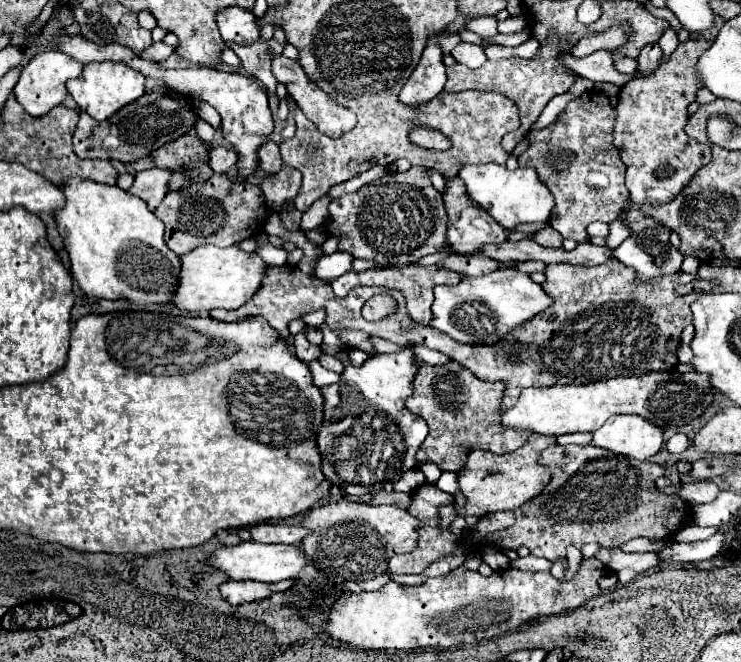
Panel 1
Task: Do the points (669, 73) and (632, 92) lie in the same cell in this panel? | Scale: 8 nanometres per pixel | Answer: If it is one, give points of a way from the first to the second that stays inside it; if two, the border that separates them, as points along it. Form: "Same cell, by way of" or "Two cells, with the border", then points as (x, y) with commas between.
Same cell, by way of (634, 90)

